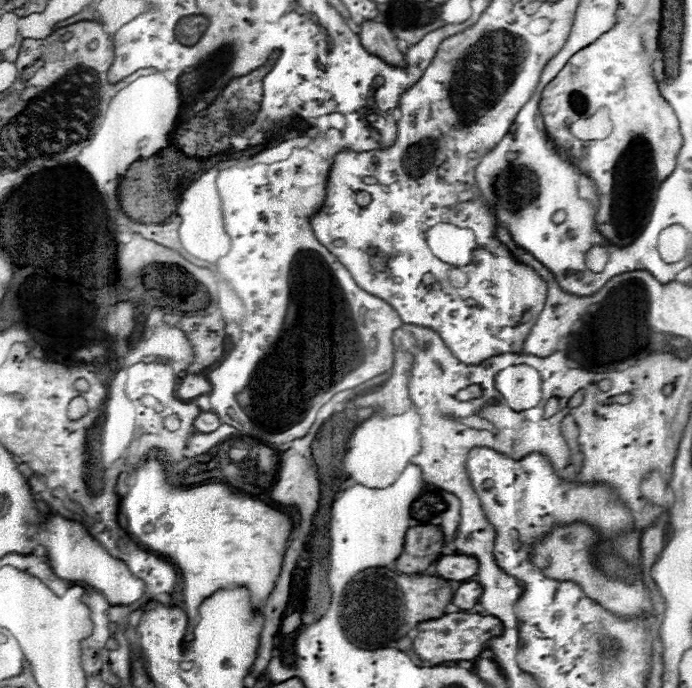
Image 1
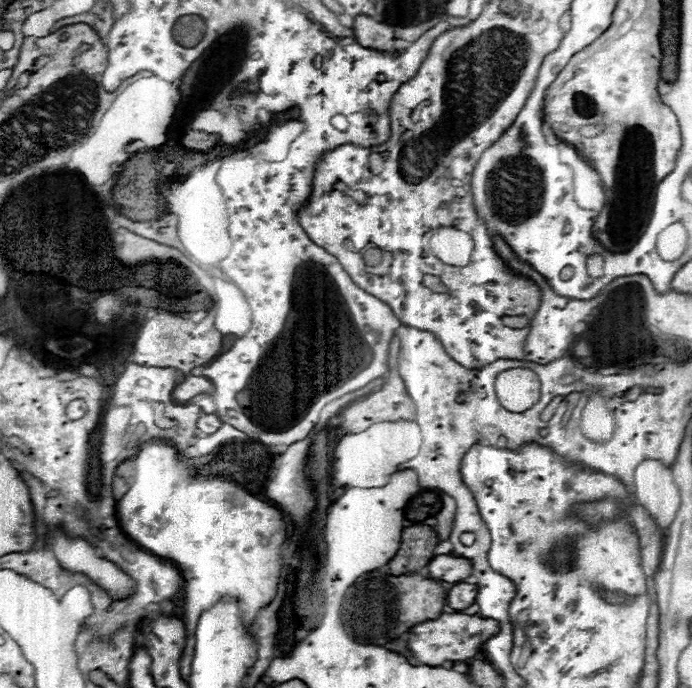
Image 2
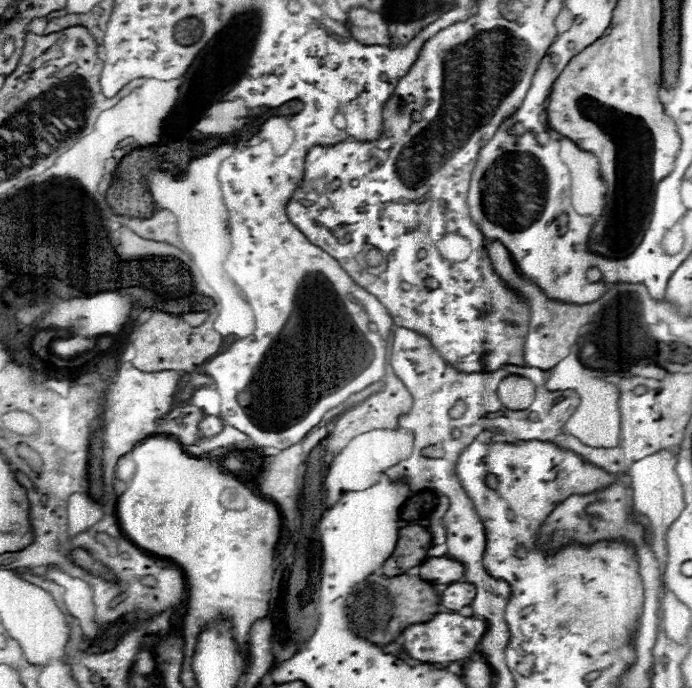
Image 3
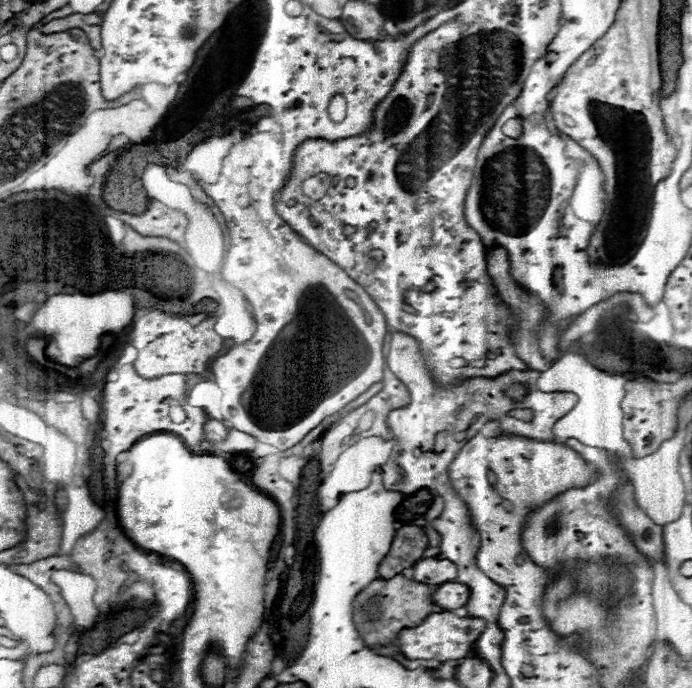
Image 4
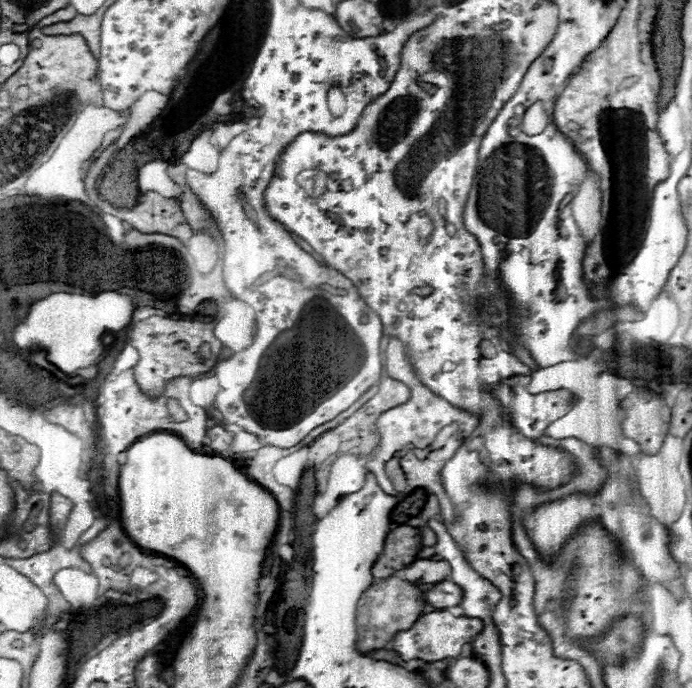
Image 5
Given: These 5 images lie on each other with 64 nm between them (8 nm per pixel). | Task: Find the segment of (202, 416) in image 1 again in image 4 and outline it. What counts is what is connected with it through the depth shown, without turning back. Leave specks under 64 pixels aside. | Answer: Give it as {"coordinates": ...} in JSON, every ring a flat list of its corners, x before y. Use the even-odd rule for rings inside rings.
{"coordinates":[[208,420,204,424,204,436,206,436,208,442,218,444,218,442,222,442,228,436,228,428,222,422,218,422,218,420]]}

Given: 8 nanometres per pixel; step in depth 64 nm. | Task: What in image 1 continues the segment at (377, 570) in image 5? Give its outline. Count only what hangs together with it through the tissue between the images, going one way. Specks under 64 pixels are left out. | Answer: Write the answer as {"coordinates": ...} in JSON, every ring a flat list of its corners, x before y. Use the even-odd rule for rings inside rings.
{"coordinates":[[414,526,404,536,404,550,394,562,400,574,420,574,442,556,444,534,436,526]]}

